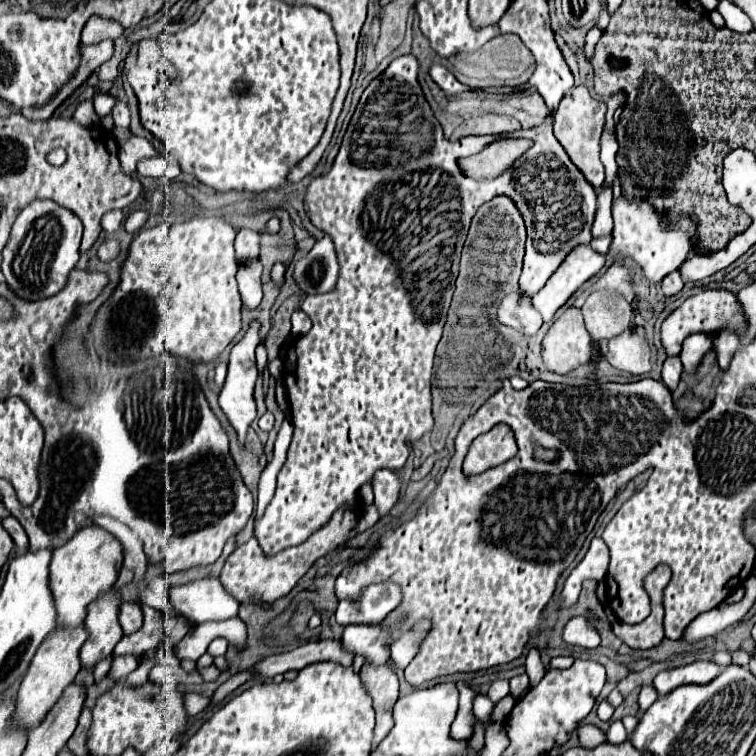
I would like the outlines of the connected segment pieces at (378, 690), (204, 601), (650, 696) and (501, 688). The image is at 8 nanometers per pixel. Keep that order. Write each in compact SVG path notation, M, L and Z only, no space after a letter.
M364 664L362 670L360 670L360 678L362 678L362 684L364 684L366 692L374 700L376 730L374 730L372 748L376 748L378 742L394 726L392 706L398 700L398 676L386 664L384 666L378 666L378 668L374 668L372 664Z
M198 578L170 586L168 596L176 604L176 614L184 616L190 624L224 620L238 614L238 600L226 594L218 578Z
M644 686L642 692L640 692L640 698L638 698L638 704L640 704L640 710L648 710L654 702L656 702L658 694L656 694L656 688L654 686Z
M498 678L498 680L494 680L494 682L490 684L488 696L490 696L490 700L492 700L492 702L498 702L498 700L500 700L500 698L504 698L506 694L508 694L508 680Z

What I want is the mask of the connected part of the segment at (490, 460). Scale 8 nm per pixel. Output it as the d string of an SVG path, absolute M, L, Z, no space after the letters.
M494 426L490 432L480 434L470 446L464 460L464 474L478 474L492 466L498 466L516 456L516 438L510 426Z

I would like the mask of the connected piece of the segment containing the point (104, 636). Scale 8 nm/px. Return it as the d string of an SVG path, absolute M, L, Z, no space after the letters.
M114 588L88 606L88 614L82 622L84 630L88 632L88 638L80 648L82 666L96 666L100 660L110 656L114 646L120 642L124 632L118 624L118 606L120 598L116 596Z

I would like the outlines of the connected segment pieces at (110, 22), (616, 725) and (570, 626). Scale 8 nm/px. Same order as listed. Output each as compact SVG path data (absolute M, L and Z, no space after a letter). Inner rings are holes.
M94 14L82 30L82 42L94 44L94 42L102 42L106 38L116 40L122 34L124 34L124 26L120 26L120 22L114 22L114 18L100 18Z
M616 720L616 722L610 724L606 736L608 736L606 740L612 742L612 744L620 744L620 742L624 742L624 740L628 738L628 734L626 734L626 730L624 730L624 724L622 724L620 720Z
M572 616L568 620L568 624L562 630L562 638L568 644L576 644L576 646L584 646L584 648L596 648L600 644L600 634L596 628L590 628L586 624L584 618L580 616ZM592 644L592 646L590 646Z

